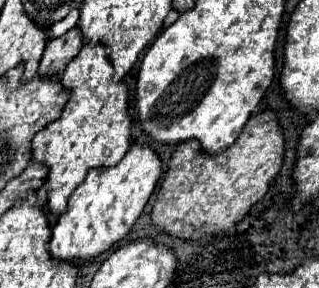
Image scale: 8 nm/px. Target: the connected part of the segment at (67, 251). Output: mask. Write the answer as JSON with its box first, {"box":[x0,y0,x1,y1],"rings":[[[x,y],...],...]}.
{"box":[49,143,161,263],"rings":[[[135,143],[119,165],[91,169],[79,189],[69,197],[67,211],[59,215],[59,221],[53,227],[53,237],[49,241],[53,259],[81,263],[101,255],[113,243],[121,241],[143,213],[143,207],[155,191],[161,173],[159,155],[143,143]]]}

